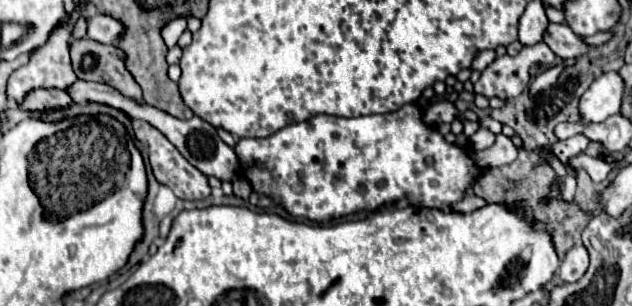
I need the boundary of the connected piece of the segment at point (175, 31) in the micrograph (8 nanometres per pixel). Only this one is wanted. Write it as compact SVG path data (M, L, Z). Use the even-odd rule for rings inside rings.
M171 20L171 24L165 24L163 26L163 40L167 44L167 48L173 48L179 40L179 36L185 32L187 28L187 20Z

